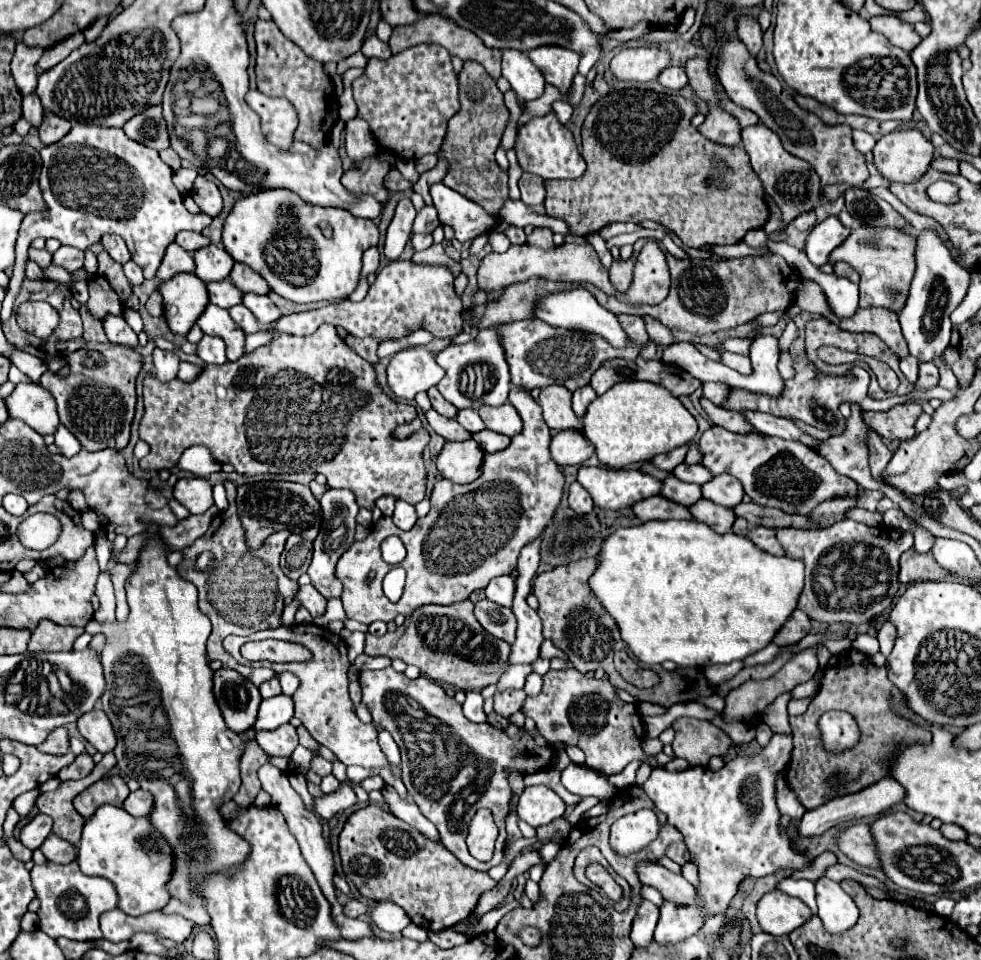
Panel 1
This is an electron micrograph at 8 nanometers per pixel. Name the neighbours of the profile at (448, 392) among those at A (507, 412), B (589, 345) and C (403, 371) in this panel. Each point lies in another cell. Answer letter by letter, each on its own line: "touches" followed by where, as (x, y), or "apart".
A: touches (491, 405)
B: touches (503, 354)
C: touches (440, 368)

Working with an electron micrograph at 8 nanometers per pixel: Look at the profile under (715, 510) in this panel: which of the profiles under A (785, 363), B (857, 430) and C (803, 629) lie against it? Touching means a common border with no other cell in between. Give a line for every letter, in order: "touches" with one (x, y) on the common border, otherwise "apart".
A: apart
B: apart
C: apart

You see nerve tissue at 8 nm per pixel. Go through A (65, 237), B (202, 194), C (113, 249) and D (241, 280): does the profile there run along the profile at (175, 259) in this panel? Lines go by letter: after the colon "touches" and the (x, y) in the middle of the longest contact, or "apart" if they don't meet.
A: touches (162, 258)
B: apart
C: apart
D: apart

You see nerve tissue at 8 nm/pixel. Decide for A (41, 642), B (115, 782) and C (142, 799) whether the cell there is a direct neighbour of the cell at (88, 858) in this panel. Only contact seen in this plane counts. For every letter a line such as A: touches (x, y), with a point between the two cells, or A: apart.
A: apart
B: touches (100, 806)
C: touches (131, 814)

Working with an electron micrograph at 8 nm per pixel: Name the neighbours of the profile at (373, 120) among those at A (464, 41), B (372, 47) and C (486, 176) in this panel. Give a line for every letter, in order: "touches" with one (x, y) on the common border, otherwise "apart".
A: touches (425, 42)
B: touches (380, 58)
C: touches (453, 115)

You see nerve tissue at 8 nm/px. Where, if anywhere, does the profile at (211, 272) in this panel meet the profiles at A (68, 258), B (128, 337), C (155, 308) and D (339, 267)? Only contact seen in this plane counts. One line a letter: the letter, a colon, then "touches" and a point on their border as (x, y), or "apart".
A: apart
B: apart
C: apart
D: touches (228, 253)

